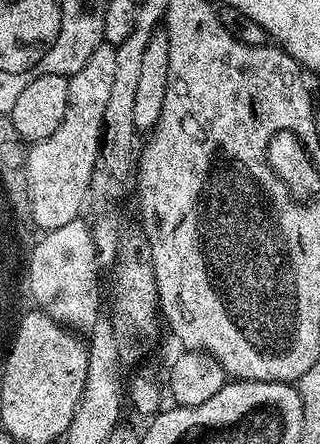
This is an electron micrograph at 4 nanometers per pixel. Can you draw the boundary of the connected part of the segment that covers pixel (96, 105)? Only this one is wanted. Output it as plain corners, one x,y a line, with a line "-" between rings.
104,42
98,50
69,77
69,102
65,118
57,126
56,136
39,145
31,154
30,175
32,200
39,224
61,227
80,219
87,202
89,178
99,157
99,140
103,137
103,119
109,93
113,90
113,77
117,71
117,54
112,45

